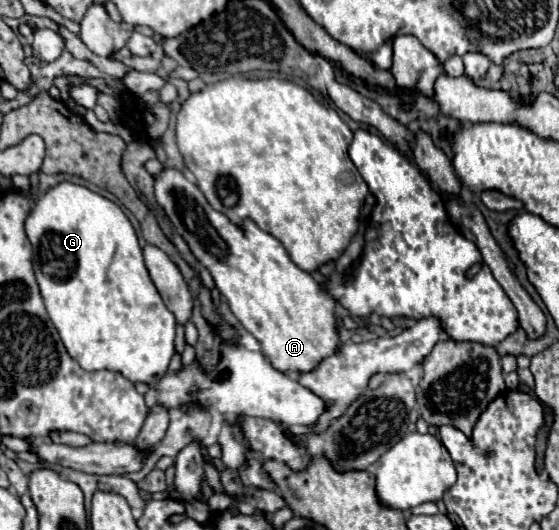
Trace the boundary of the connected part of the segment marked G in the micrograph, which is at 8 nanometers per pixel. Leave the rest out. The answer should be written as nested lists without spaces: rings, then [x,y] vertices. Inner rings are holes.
[[[60,182],[58,186],[50,188],[44,196],[40,196],[36,202],[34,202],[34,208],[26,220],[26,234],[28,234],[28,240],[32,244],[32,250],[34,250],[34,272],[36,272],[36,280],[38,280],[38,286],[40,286],[40,294],[44,298],[44,306],[48,310],[48,316],[52,320],[52,324],[56,326],[68,354],[88,372],[92,370],[114,370],[114,372],[120,372],[124,378],[128,378],[130,382],[146,382],[146,384],[154,384],[156,380],[160,380],[166,372],[168,372],[168,364],[170,364],[170,358],[174,356],[174,328],[176,328],[176,318],[174,314],[164,306],[156,286],[152,284],[150,276],[148,276],[148,270],[144,266],[144,258],[142,258],[142,248],[138,244],[138,238],[136,238],[136,232],[134,232],[134,226],[130,224],[130,220],[126,218],[126,214],[122,212],[122,208],[118,204],[114,204],[112,200],[84,188],[84,186],[78,186],[78,184],[70,184],[70,182]]]

